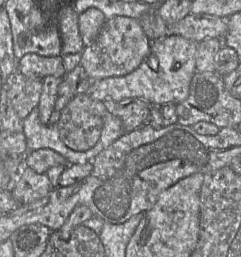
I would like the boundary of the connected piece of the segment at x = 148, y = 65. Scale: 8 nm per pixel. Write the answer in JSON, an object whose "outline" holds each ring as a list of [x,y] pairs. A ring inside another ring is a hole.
{"outline":[[[170,35],[152,41],[149,54],[137,69],[125,76],[92,81],[87,94],[96,101],[139,98],[149,102],[152,106],[162,107],[167,103],[177,105],[188,97],[191,79],[197,71],[197,44],[180,35]]]}

